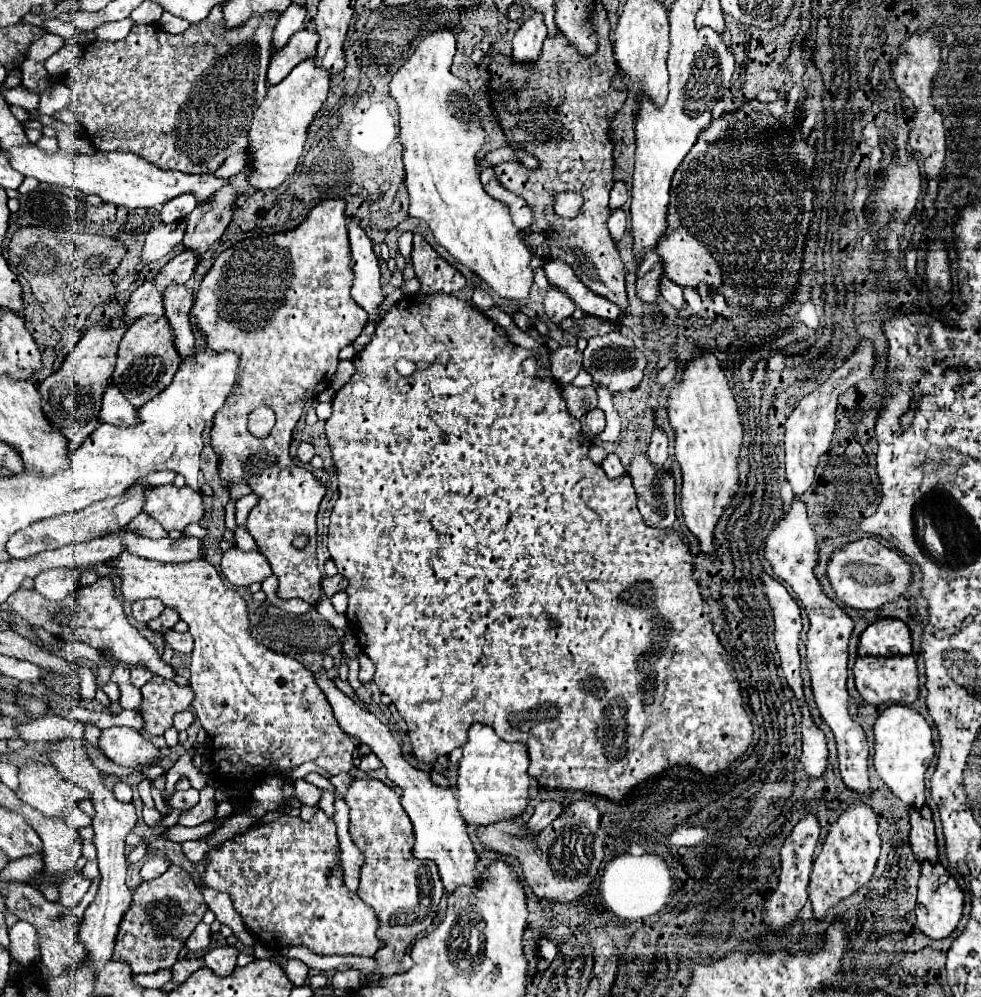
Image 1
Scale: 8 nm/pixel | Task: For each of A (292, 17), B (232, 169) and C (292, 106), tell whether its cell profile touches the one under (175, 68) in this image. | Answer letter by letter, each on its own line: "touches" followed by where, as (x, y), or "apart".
A: touches (273, 32)
B: touches (227, 157)
C: touches (253, 118)

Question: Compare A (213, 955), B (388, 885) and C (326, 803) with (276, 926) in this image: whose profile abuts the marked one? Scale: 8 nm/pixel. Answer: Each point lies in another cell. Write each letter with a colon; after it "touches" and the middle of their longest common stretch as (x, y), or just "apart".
A: apart
B: touches (376, 919)
C: touches (325, 812)

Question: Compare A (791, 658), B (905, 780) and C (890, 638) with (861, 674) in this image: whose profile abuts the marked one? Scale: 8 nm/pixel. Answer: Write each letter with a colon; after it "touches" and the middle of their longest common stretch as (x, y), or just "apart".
A: apart
B: touches (899, 704)
C: touches (884, 655)

